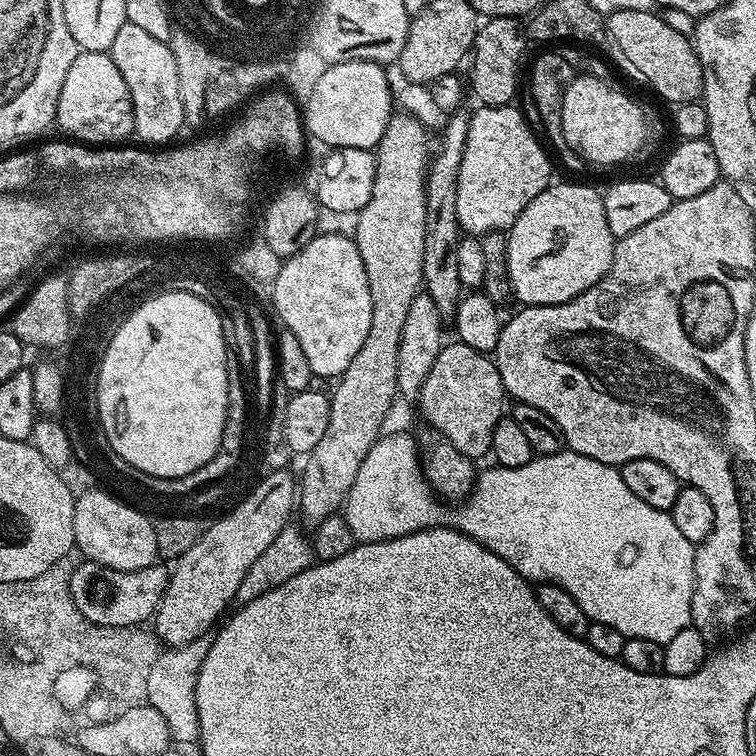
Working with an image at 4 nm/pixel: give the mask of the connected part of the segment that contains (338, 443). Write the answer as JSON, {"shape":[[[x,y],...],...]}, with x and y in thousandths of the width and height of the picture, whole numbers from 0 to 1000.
{"shape":[[[525,147],[513,157],[511,172],[501,188],[497,189],[495,200],[497,202],[495,257],[489,262],[489,267],[484,267],[484,272],[470,287],[471,307],[468,306],[474,336],[479,336],[479,347],[484,352],[484,373],[489,373],[489,399],[492,401],[489,442],[484,442],[484,452],[479,452],[479,463],[474,463],[474,468],[468,468],[468,479],[463,479],[463,484],[458,484],[458,489],[443,504],[442,512],[438,515],[437,558],[431,563],[431,574],[426,574],[426,581],[421,583],[421,590],[415,590],[415,595],[410,595],[401,604],[402,626],[396,626],[394,630],[394,677],[398,677],[405,687],[413,688],[411,690],[422,690],[443,683],[454,673],[455,664],[460,659],[460,651],[468,643],[468,632],[474,632],[474,622],[479,616],[479,611],[484,611],[484,601],[489,601],[489,595],[497,589],[497,583],[503,581],[509,570],[508,554],[512,553],[513,544],[519,540],[519,533],[526,529],[524,501],[526,500],[526,452],[532,447],[532,431],[537,431],[537,415],[542,411],[542,399],[548,399],[548,394],[557,386],[561,373],[561,364],[558,362],[558,336],[563,331],[563,257],[561,255],[561,241],[569,218],[569,198],[566,201],[566,180],[561,176],[560,161],[550,153],[538,153],[537,149]]]}

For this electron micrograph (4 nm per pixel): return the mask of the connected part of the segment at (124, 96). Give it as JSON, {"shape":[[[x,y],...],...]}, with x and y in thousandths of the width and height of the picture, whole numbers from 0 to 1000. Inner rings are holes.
{"shape":[[[102,67],[93,94],[87,97],[87,108],[82,108],[82,124],[77,124],[73,168],[90,179],[86,181],[112,192],[153,193],[176,179],[179,155],[172,119],[156,87],[151,87],[147,71]]]}

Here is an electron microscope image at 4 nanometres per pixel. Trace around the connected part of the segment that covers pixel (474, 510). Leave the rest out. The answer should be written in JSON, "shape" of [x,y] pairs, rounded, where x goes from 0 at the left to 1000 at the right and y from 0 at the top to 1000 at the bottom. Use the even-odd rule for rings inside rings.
{"shape":[[[755,595],[728,599],[725,602],[705,602],[696,616],[684,619],[663,619],[649,616],[634,626],[628,642],[616,660],[607,668],[603,677],[601,697],[608,704],[627,712],[638,722],[643,722],[659,738],[675,743],[680,754],[685,754],[689,762],[700,770],[718,770],[721,772],[737,772],[743,775],[751,786],[758,787],[759,796],[775,807],[779,821],[796,828],[812,828],[827,844],[860,844],[860,849],[884,852],[897,833],[911,829],[915,823],[915,792],[918,791],[918,738],[921,737],[922,721],[913,720],[907,712],[897,706],[897,701],[889,697],[888,687],[881,685],[880,679],[868,677],[865,669],[854,669],[849,659],[833,653],[828,638],[823,638],[820,623],[807,622],[802,611],[791,611],[786,606],[775,606],[770,601]]]}

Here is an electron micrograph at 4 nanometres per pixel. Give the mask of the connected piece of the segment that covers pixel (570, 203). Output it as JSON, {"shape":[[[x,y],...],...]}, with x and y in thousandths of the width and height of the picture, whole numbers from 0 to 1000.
{"shape":[[[726,242],[717,257],[712,257],[690,283],[685,283],[669,307],[672,372],[677,374],[679,393],[684,398],[688,396],[687,401],[693,405],[733,405],[754,399],[802,365],[810,351],[815,325],[802,294],[798,258],[792,253],[788,255],[778,243],[735,242]]]}

